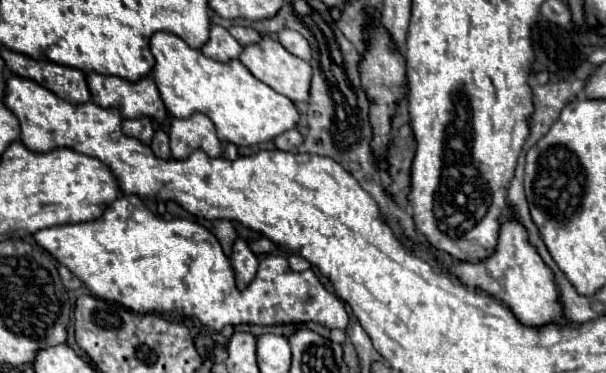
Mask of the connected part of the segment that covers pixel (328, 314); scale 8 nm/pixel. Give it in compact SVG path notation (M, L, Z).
M133 194L121 196L115 202L111 202L97 220L39 230L35 232L35 242L43 246L57 262L65 264L89 288L91 294L103 300L119 302L133 312L147 314L157 310L159 314L197 318L201 324L215 330L221 330L227 324L273 326L273 324L303 324L303 322L317 322L329 330L333 328L345 330L349 324L349 314L343 302L335 294L329 294L323 288L313 270L293 272L291 268L287 268L287 258L267 254L261 258L253 282L249 282L247 288L239 290L229 258L223 254L219 240L207 228L185 218L169 222L155 218L139 200L139 196Z

